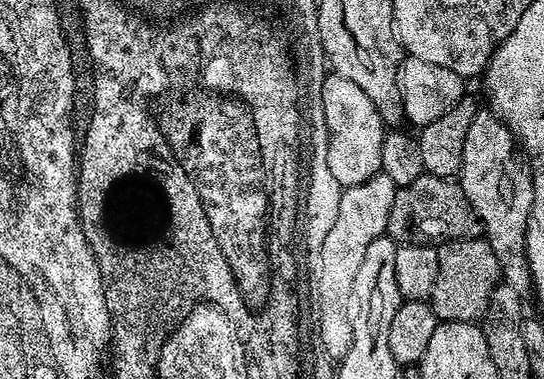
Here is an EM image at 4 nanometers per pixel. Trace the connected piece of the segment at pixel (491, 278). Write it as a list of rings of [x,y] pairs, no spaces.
[[[451,238],[437,245],[439,269],[436,270],[438,288],[432,286],[428,294],[428,308],[438,308],[444,316],[458,316],[456,322],[469,322],[466,316],[475,316],[481,321],[488,310],[488,298],[500,283],[502,271],[492,254],[492,246],[484,238],[478,240],[457,240]]]

